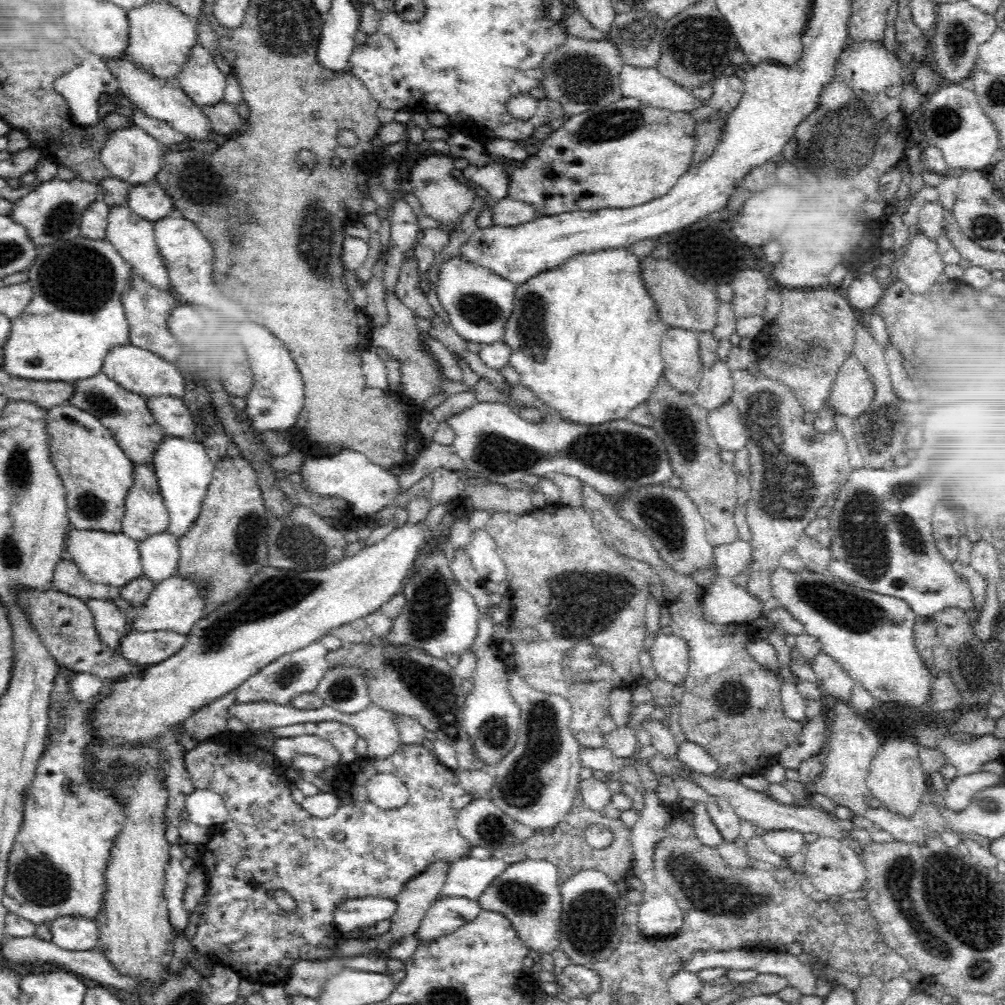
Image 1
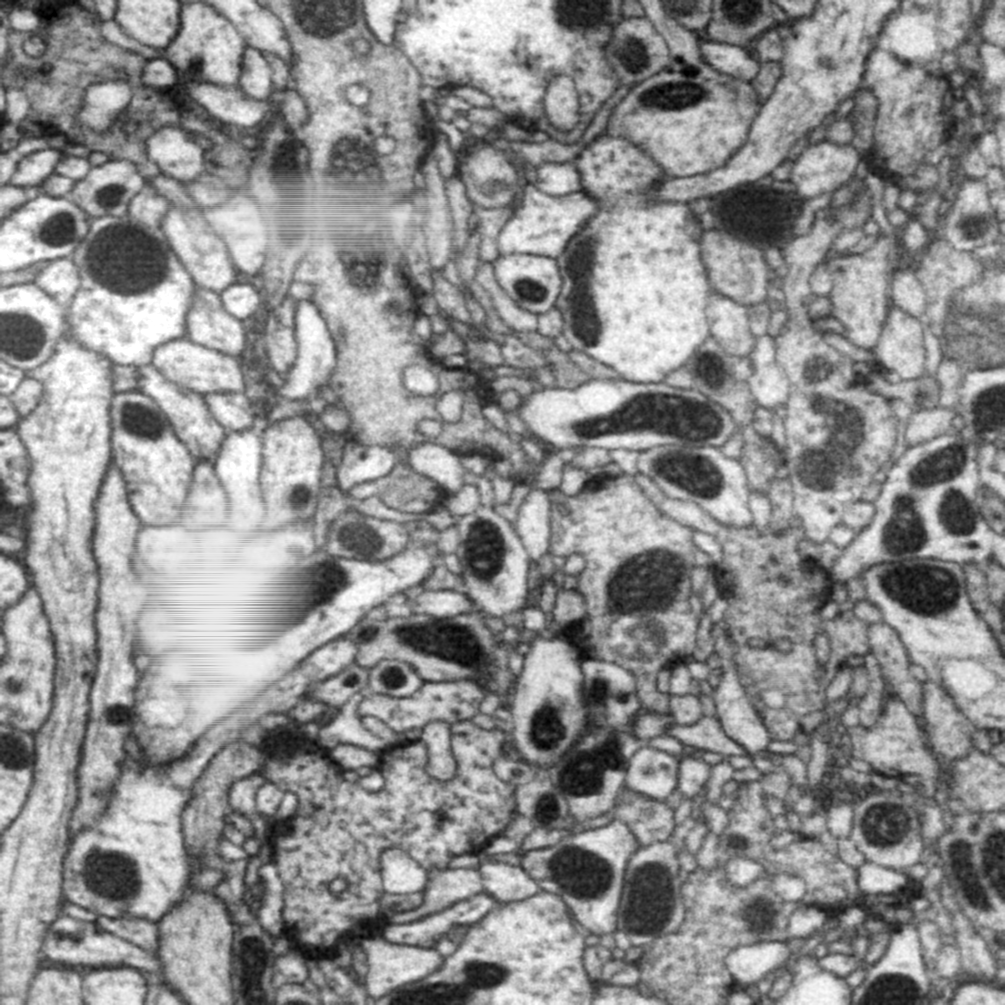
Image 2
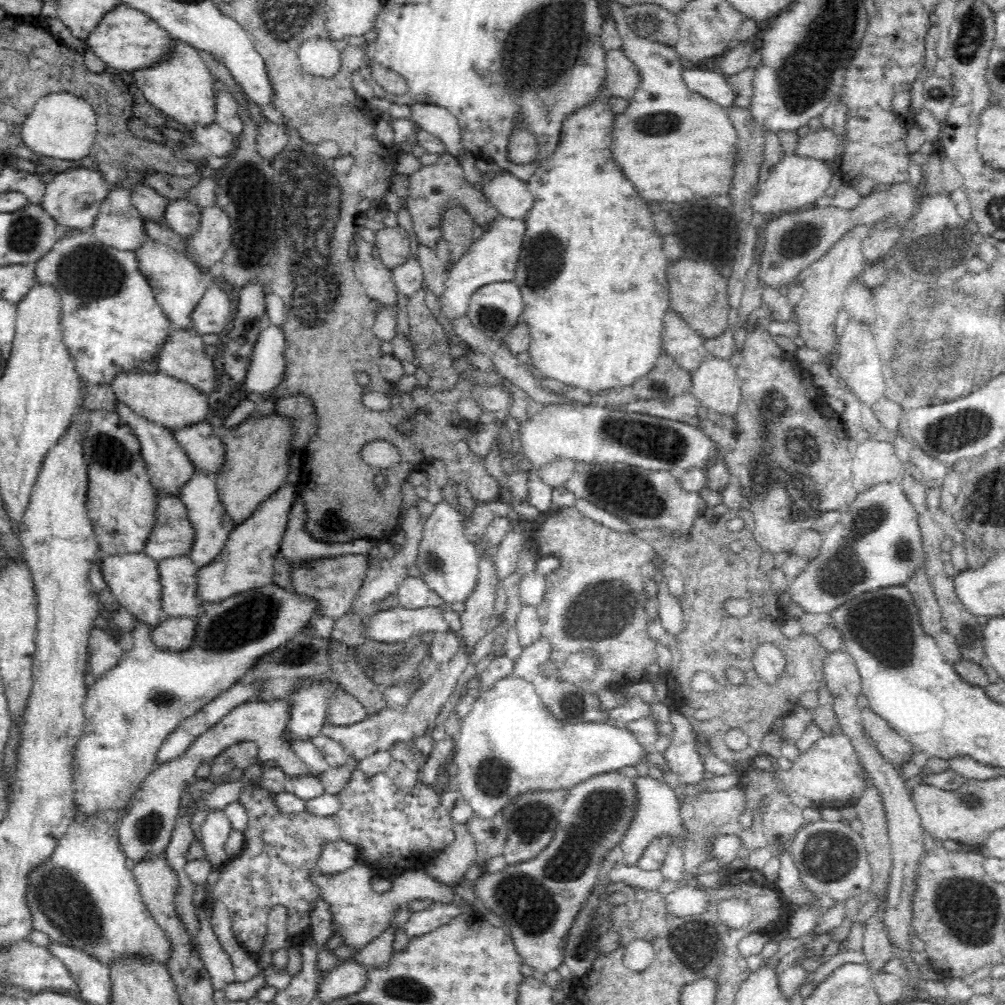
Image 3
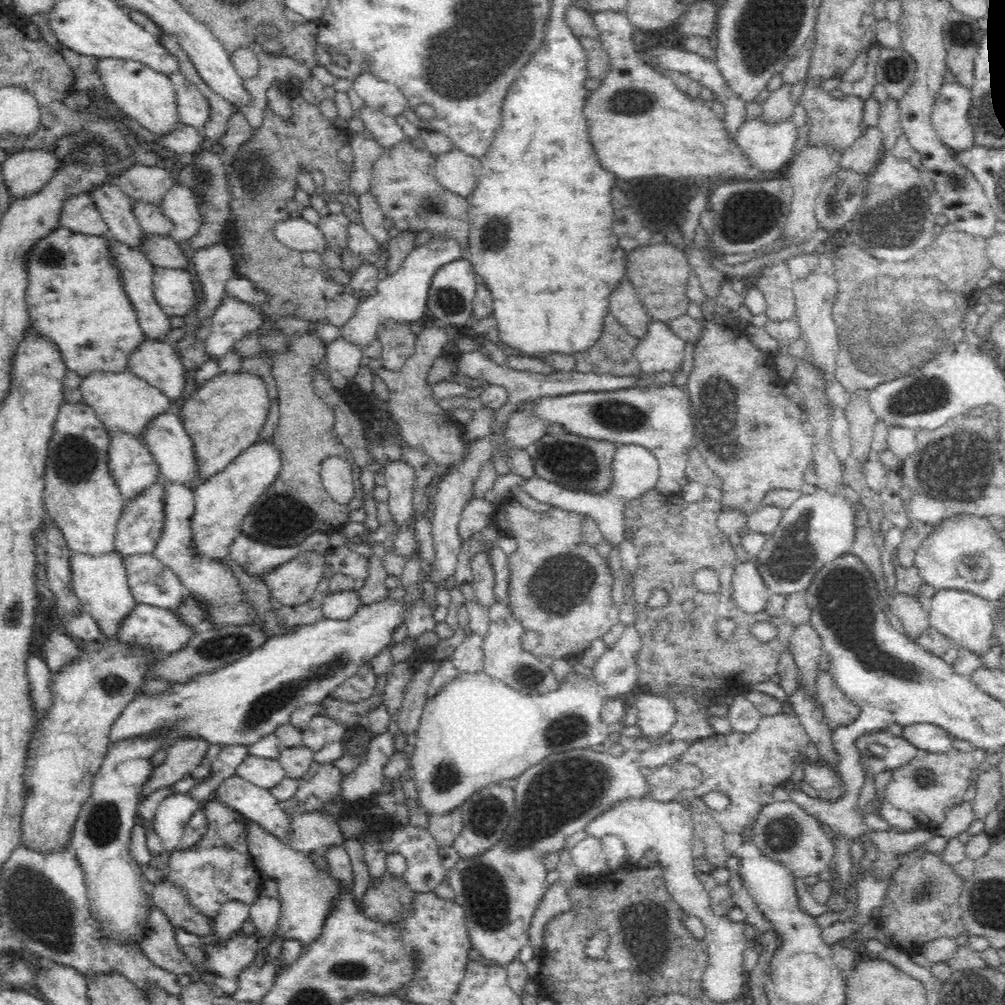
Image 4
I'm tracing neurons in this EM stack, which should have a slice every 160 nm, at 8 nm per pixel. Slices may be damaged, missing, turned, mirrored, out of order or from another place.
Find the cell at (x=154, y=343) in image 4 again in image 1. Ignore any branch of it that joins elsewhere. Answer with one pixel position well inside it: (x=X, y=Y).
(x=146, y=306)

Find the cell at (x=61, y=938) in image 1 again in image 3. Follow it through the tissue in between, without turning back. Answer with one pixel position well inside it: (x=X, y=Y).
(x=93, y=978)

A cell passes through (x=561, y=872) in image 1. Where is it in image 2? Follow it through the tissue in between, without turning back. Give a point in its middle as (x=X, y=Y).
(x=651, y=821)

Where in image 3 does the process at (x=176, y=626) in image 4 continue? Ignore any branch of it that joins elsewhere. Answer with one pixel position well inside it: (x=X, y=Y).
(x=175, y=635)

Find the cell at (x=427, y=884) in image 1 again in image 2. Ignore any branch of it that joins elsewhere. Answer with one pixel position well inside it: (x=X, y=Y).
(x=447, y=888)

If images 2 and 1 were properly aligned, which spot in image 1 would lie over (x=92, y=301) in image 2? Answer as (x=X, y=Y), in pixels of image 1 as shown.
(x=48, y=316)

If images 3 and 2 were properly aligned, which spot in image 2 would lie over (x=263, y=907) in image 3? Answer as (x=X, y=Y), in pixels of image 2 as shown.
(x=320, y=887)

